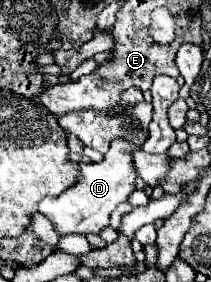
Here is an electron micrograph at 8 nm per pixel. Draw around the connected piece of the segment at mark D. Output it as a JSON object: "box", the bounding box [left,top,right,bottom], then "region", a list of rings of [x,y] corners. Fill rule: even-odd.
{"box":[40,137,142,235],"region":[[[116,137],[110,143],[110,149],[106,151],[104,159],[100,163],[90,163],[90,165],[80,165],[78,171],[78,185],[66,189],[62,195],[54,197],[44,197],[40,201],[40,213],[48,217],[62,235],[70,233],[98,233],[104,229],[110,221],[110,213],[128,199],[128,195],[136,189],[136,179],[138,173],[134,169],[132,153],[140,151],[142,145],[134,145],[132,141],[126,141],[124,137]]]}

